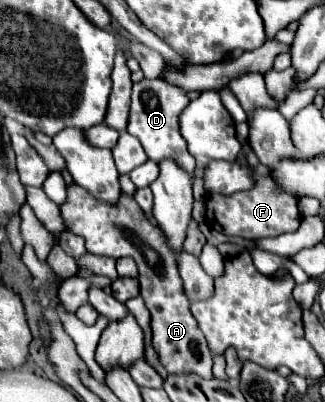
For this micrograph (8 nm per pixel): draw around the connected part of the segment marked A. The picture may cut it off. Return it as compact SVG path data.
M67 184L67 200L59 206L63 224L69 232L81 236L85 240L87 252L111 258L131 256L139 266L139 282L141 296L151 312L151 330L153 330L153 346L161 356L163 366L169 374L173 372L199 372L199 376L211 374L211 350L203 332L197 326L189 310L189 300L183 296L183 282L179 280L177 260L167 248L163 234L157 226L149 224L143 210L135 202L135 198L121 192L117 204L109 204L97 200L79 184Z

